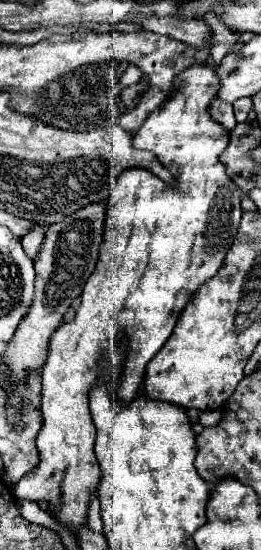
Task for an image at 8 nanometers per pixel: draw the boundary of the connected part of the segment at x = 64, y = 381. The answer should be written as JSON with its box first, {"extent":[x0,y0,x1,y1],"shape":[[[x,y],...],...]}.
{"extent":[16,63,240,533],"shape":[[[196,63],[182,71],[178,77],[186,77],[160,109],[152,111],[142,127],[134,133],[132,145],[136,149],[154,151],[159,161],[176,179],[176,185],[168,185],[150,171],[141,168],[127,169],[116,181],[114,193],[107,201],[107,213],[103,242],[99,250],[94,273],[88,277],[82,291],[82,305],[76,319],[62,323],[52,335],[50,355],[42,367],[42,429],[36,437],[38,465],[16,483],[16,497],[34,503],[46,503],[50,515],[64,525],[70,533],[88,521],[88,503],[100,483],[100,467],[94,455],[94,423],[88,409],[88,393],[96,387],[100,377],[102,353],[112,351],[118,335],[126,337],[128,355],[122,365],[122,379],[118,383],[118,397],[122,401],[134,401],[144,379],[146,363],[162,349],[172,335],[172,329],[192,301],[192,295],[212,279],[224,263],[224,257],[240,227],[240,193],[238,187],[226,175],[226,167],[220,161],[222,151],[230,143],[230,131],[224,129],[210,115],[210,105],[218,97],[220,79],[212,67]]]}

